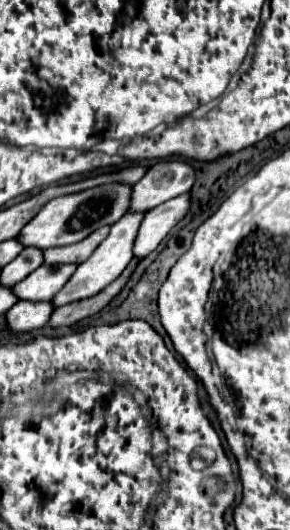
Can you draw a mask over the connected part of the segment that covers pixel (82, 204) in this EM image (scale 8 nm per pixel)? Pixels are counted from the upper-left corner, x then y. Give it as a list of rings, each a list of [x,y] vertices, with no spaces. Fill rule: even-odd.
[[[116,183],[116,185],[100,185],[74,195],[56,197],[18,233],[16,239],[24,247],[38,247],[42,251],[50,247],[64,247],[64,245],[78,243],[86,239],[90,233],[94,233],[98,227],[116,223],[128,211],[130,193],[132,187]]]

